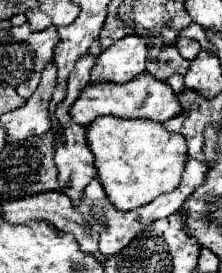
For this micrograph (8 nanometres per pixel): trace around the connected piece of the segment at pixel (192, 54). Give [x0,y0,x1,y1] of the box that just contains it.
[176,38,200,60]

